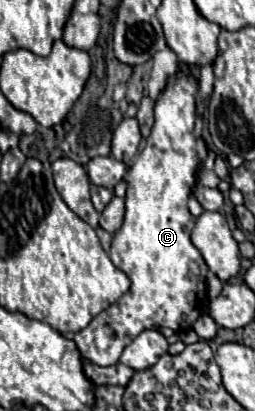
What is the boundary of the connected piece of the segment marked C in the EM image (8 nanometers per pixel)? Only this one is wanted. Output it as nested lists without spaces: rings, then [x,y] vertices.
[[[182,69],[158,95],[154,101],[152,133],[124,179],[128,185],[126,215],[122,227],[114,233],[110,259],[128,275],[132,287],[114,305],[96,315],[86,329],[74,335],[82,357],[96,365],[108,367],[118,363],[126,347],[126,335],[132,339],[152,327],[188,331],[196,319],[208,311],[210,301],[204,285],[208,267],[190,241],[196,217],[188,211],[196,173],[208,157],[206,143],[194,135],[198,85],[198,79]]]

